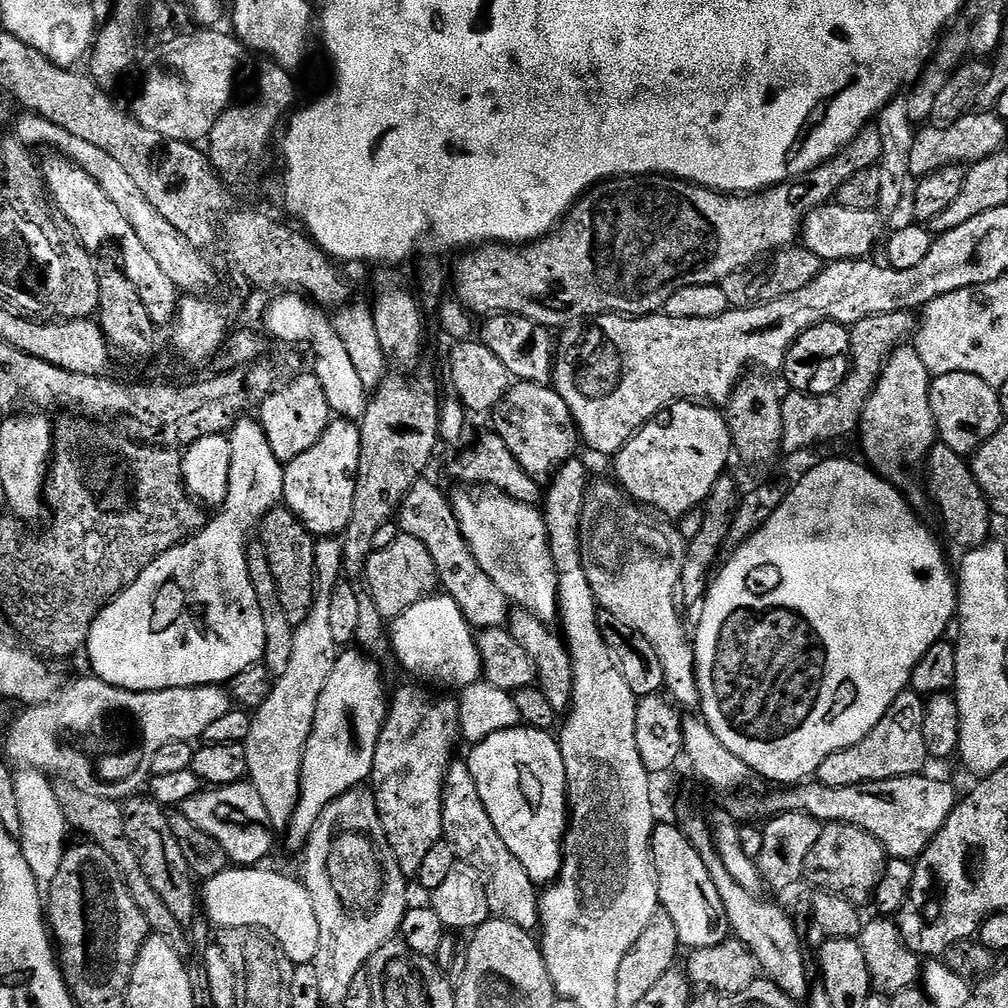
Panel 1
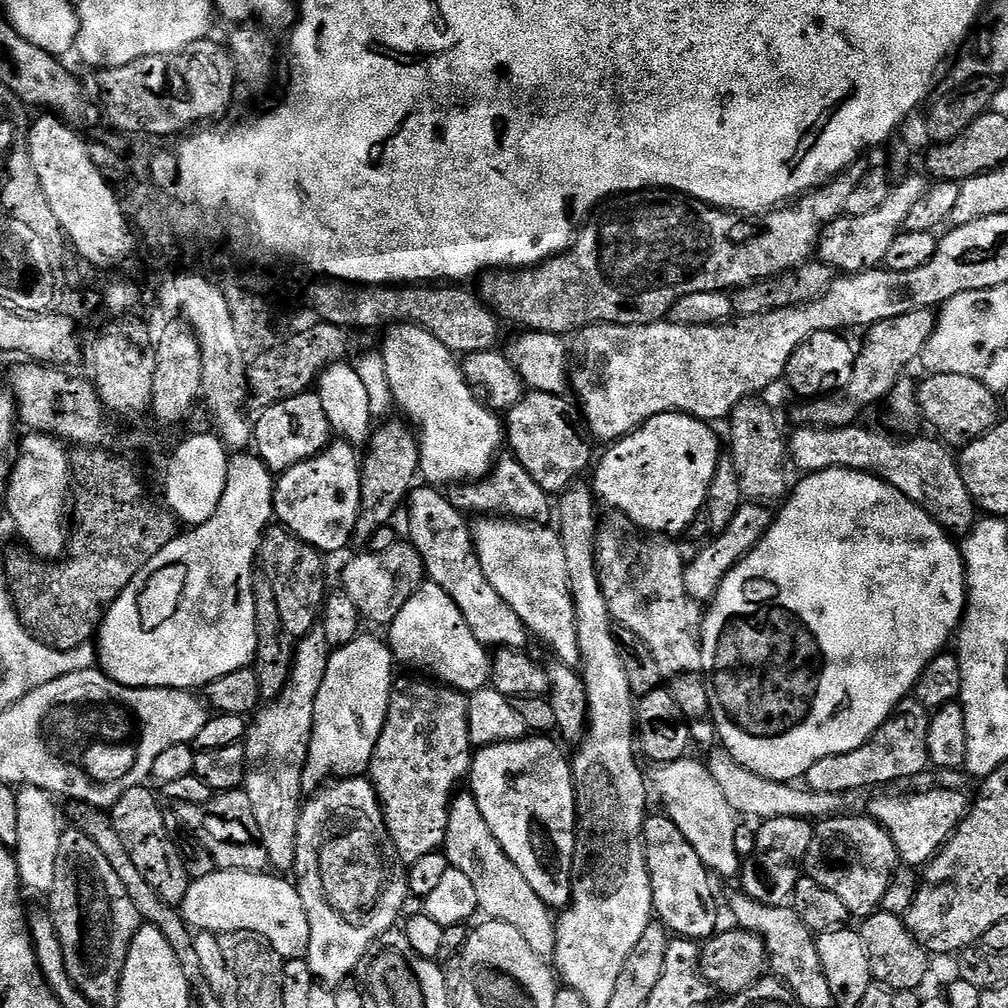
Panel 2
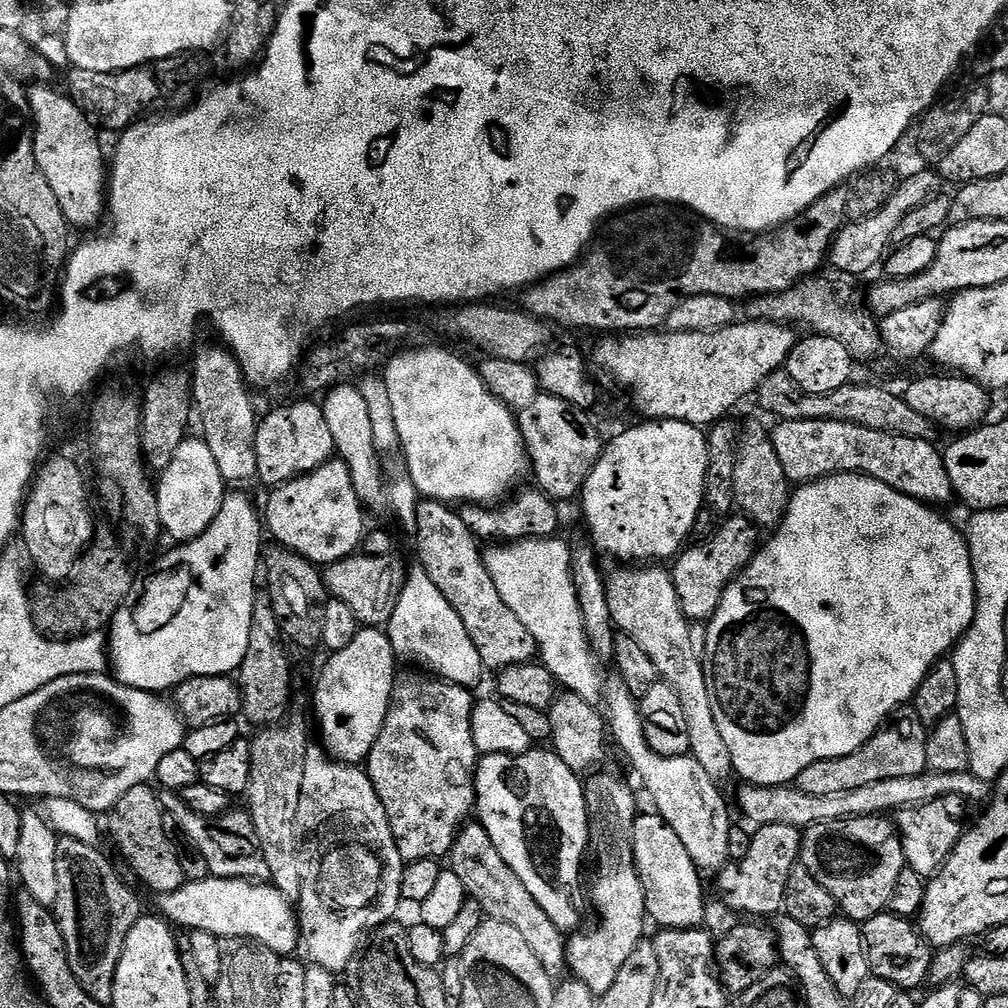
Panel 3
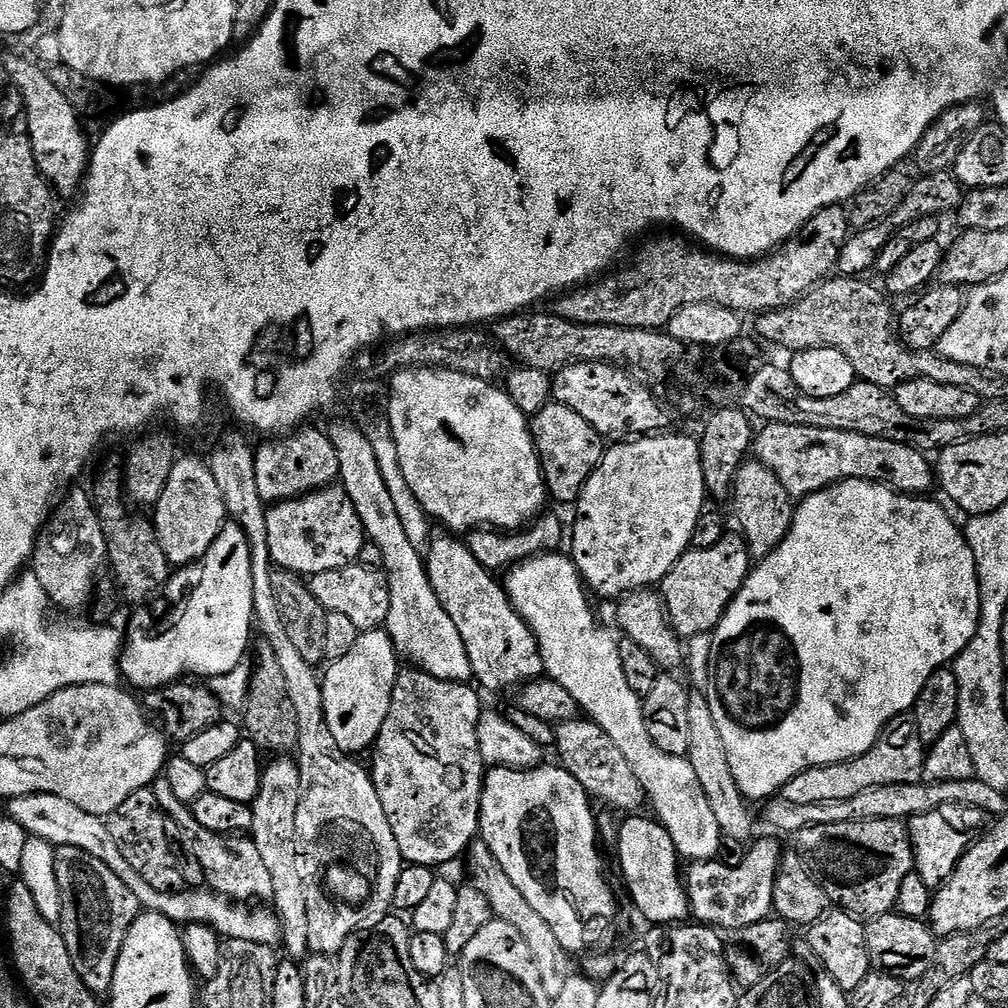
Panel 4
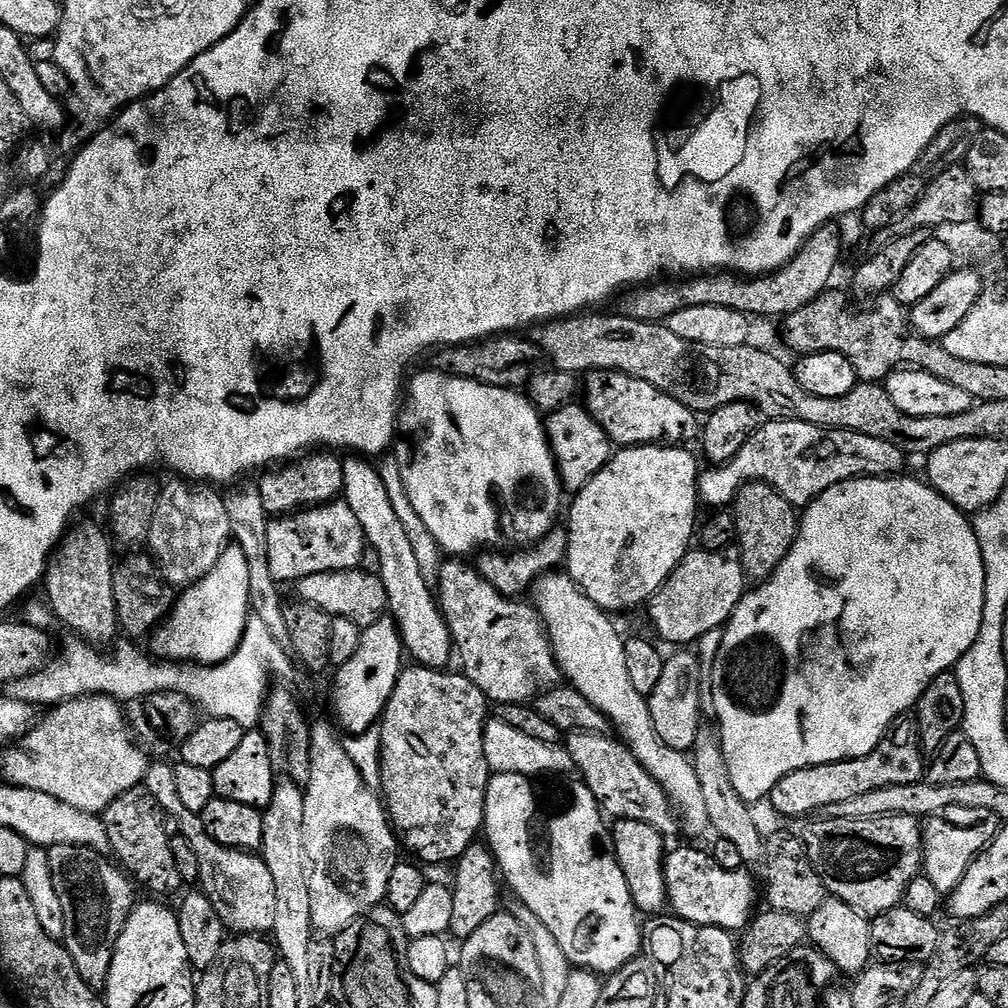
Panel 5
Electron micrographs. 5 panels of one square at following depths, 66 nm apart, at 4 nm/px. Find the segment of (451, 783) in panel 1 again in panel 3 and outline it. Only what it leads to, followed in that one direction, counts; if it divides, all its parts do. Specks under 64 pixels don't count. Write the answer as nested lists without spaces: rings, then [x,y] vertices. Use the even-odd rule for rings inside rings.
[[[478,822],[465,823],[456,836],[456,841],[450,853],[450,870],[462,878],[462,886],[468,891],[469,897],[475,903],[482,906],[485,917],[498,922],[506,922],[506,926],[514,926],[518,934],[522,934],[522,939],[530,945],[530,950],[534,950],[534,958],[542,962],[542,970],[546,970],[548,977],[556,982],[568,972],[568,946],[565,933],[550,922],[546,910],[534,902],[534,897],[530,895],[530,890],[522,886],[522,881],[518,879],[518,874],[502,862],[502,854],[490,842],[490,834]]]

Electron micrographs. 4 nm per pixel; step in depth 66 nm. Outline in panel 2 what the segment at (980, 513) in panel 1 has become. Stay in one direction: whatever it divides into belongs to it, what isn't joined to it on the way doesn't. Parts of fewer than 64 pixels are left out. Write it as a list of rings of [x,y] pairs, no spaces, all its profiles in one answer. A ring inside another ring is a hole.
[[[859,423],[847,424],[845,428],[818,428],[815,426],[800,426],[797,427],[797,432],[791,433],[790,439],[787,441],[788,454],[793,465],[796,464],[801,468],[801,473],[807,474],[809,472],[821,472],[822,470],[830,470],[831,468],[853,468],[859,472],[870,472],[873,476],[879,476],[881,480],[886,483],[894,485],[896,489],[902,494],[906,494],[906,498],[910,498],[918,506],[926,509],[942,527],[944,527],[949,534],[956,538],[963,538],[968,535],[968,532],[976,525],[978,519],[978,509],[975,500],[973,500],[970,490],[966,490],[966,482],[962,482],[962,474],[960,473],[960,466],[957,457],[954,455],[953,449],[949,445],[941,442],[939,439],[931,438],[932,440],[895,440],[892,436],[887,436],[884,432],[875,432],[872,428],[860,428]]]

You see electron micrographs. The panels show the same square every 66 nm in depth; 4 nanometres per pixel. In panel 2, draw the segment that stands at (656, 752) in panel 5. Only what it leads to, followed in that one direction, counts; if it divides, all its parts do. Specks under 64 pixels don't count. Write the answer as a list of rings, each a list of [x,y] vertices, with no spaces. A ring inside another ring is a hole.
[[[480,518],[472,528],[472,541],[476,543],[478,562],[482,562],[482,574],[490,578],[490,586],[502,594],[502,598],[522,618],[529,633],[536,636],[553,652],[559,663],[569,666],[580,664],[580,647],[576,629],[576,611],[572,591],[566,574],[566,550],[562,550],[562,538],[552,526],[533,526],[507,518]],[[685,758],[683,760],[675,760],[674,762],[670,762],[669,764],[659,765],[655,769],[656,771],[656,788],[654,784],[654,792],[660,795],[660,800],[664,804],[665,808],[664,812],[671,820],[674,822],[676,826],[678,826],[678,830],[682,831],[682,836],[686,838],[688,842],[694,847],[695,853],[701,858],[704,865],[707,866],[708,870],[711,873],[714,873],[717,877],[718,875],[724,878],[732,878],[732,880],[737,879],[742,871],[742,858],[737,854],[735,849],[735,835],[737,834],[737,826],[738,826],[738,818],[733,808],[728,804],[728,801],[722,794],[722,789],[718,787],[718,782],[714,782],[714,774],[710,774],[710,770],[708,769],[707,763],[701,762],[700,764],[696,760],[692,760],[693,758]]]

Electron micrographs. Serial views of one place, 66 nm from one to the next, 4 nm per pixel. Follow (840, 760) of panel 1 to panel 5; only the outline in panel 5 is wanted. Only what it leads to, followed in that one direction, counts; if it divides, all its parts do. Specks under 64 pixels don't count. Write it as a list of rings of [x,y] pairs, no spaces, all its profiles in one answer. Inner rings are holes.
[[[904,718],[889,728],[888,732],[884,735],[884,740],[882,742],[878,742],[878,746],[873,752],[866,754],[862,758],[858,758],[857,760],[843,760],[842,762],[830,762],[829,764],[823,764],[822,766],[810,766],[809,768],[803,768],[802,770],[794,770],[794,774],[786,774],[786,778],[782,778],[782,782],[778,782],[778,786],[774,786],[774,790],[770,797],[770,803],[772,803],[773,810],[780,816],[808,816],[811,812],[823,813],[830,806],[838,806],[838,802],[850,802],[850,798],[858,798],[861,794],[870,794],[870,790],[882,790],[886,786],[919,784],[925,779],[925,776],[926,757],[920,747],[920,730],[911,719]]]

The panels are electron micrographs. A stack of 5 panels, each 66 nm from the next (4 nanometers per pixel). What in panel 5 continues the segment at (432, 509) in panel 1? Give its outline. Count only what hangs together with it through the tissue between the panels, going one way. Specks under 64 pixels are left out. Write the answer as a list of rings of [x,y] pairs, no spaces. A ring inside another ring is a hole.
[[[444,562],[439,567],[439,579],[438,587],[440,586],[440,594],[438,590],[438,607],[442,615],[444,615],[444,621],[448,623],[448,629],[452,635],[452,642],[454,645],[455,655],[460,656],[459,667],[462,669],[462,674],[470,682],[474,682],[474,686],[478,686],[478,690],[482,690],[482,694],[487,696],[489,701],[493,705],[497,704],[528,704],[535,701],[536,697],[543,696],[544,693],[549,692],[551,688],[557,687],[561,683],[562,673],[560,667],[556,665],[556,655],[552,652],[552,644],[548,640],[548,632],[544,629],[544,623],[540,621],[540,614],[536,611],[535,607],[531,603],[520,604],[524,602],[517,602],[515,599],[507,598],[500,595],[500,592],[494,590],[486,578],[482,578],[475,567],[469,566],[468,568],[464,562]]]

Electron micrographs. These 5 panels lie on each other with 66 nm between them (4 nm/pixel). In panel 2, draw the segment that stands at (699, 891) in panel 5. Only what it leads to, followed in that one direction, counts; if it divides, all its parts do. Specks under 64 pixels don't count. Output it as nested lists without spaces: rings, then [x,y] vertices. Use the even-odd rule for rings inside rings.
[[[776,817],[763,821],[756,828],[756,855],[743,865],[738,877],[742,891],[750,898],[770,906],[787,905],[801,878],[813,831],[813,825],[802,817]]]

